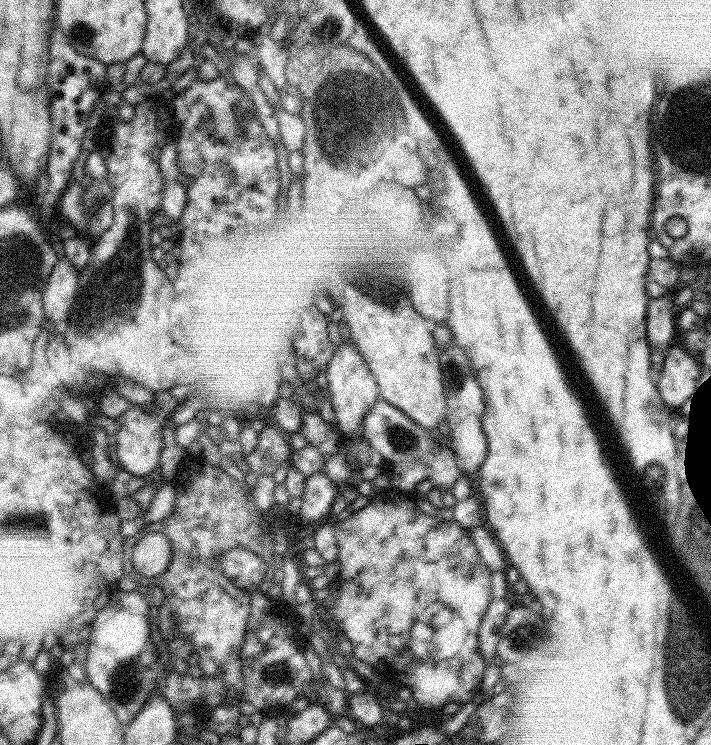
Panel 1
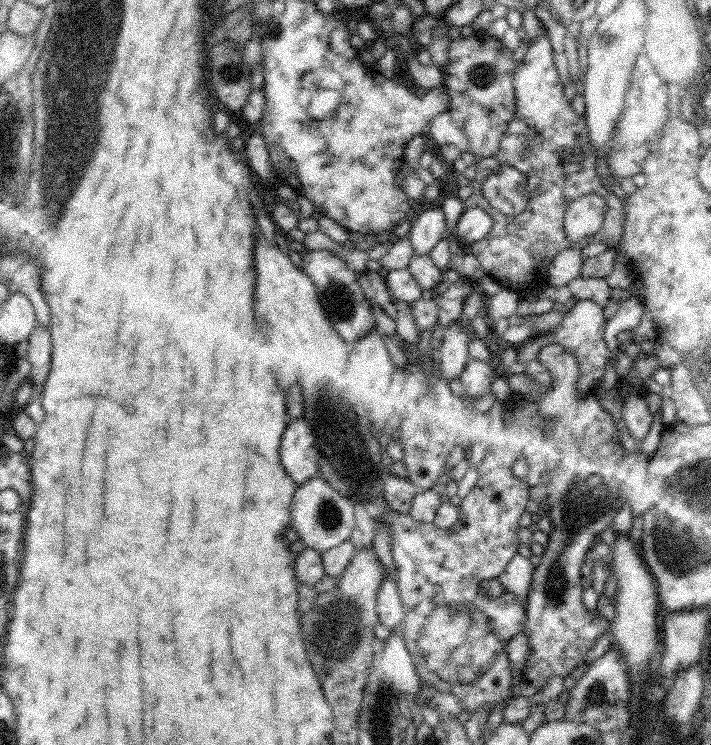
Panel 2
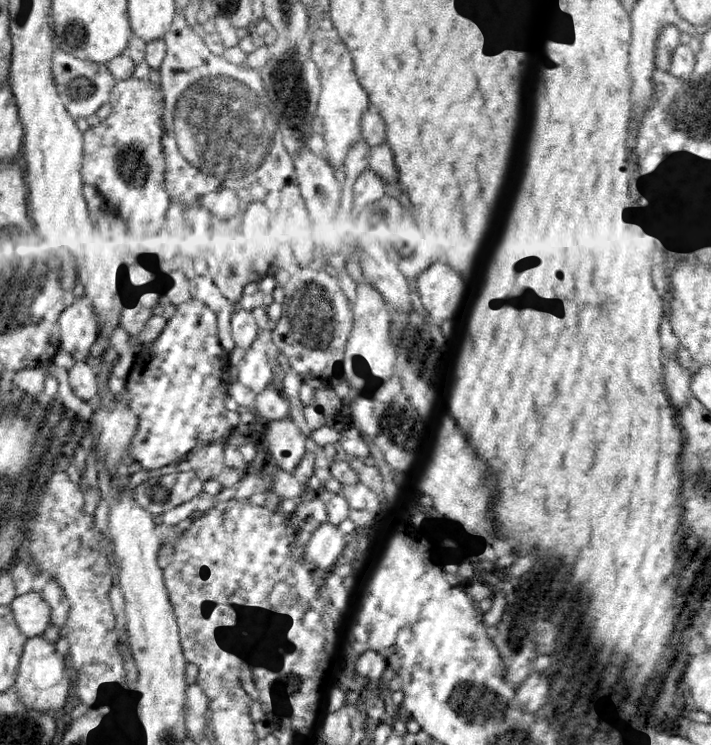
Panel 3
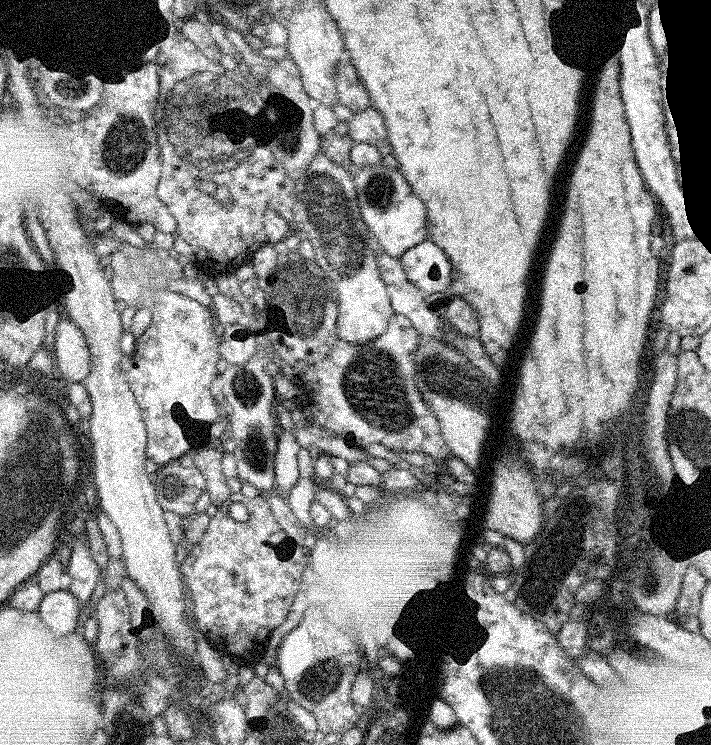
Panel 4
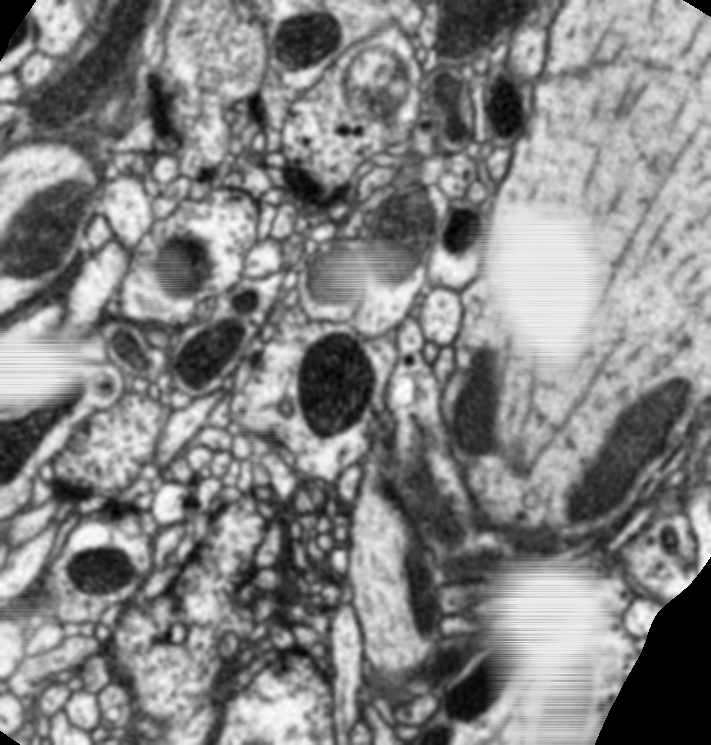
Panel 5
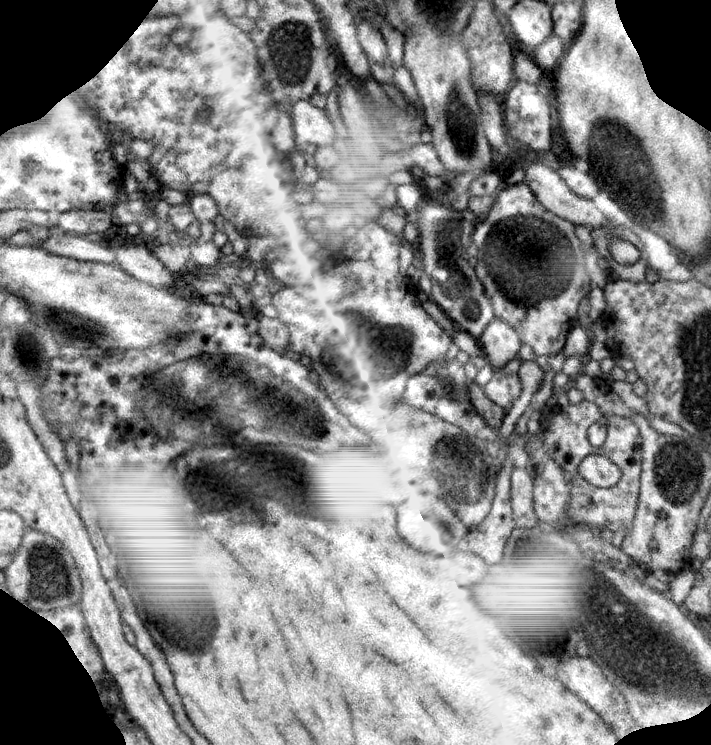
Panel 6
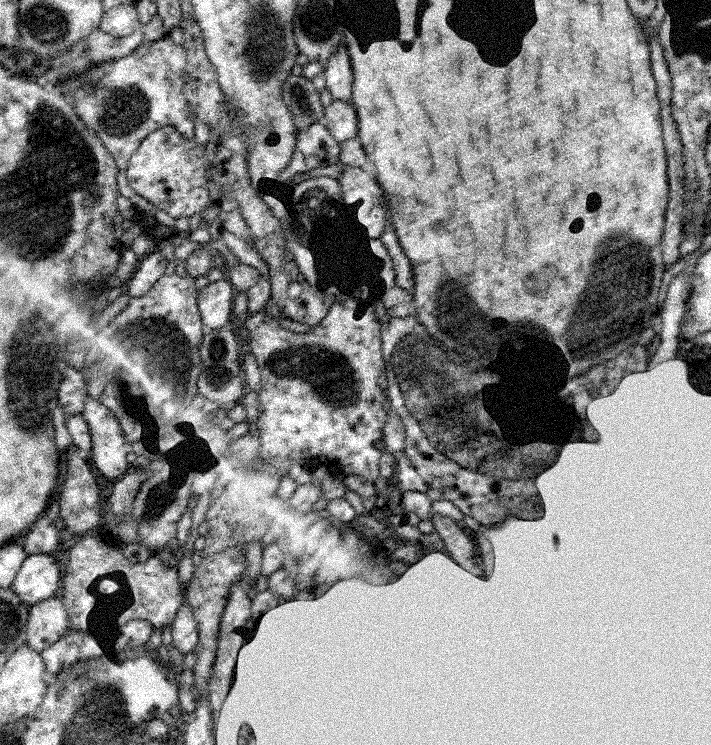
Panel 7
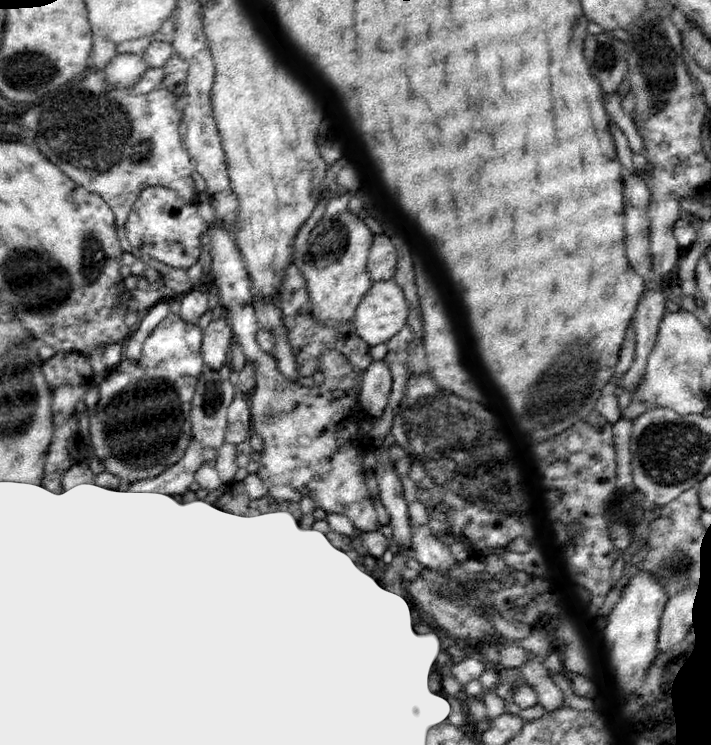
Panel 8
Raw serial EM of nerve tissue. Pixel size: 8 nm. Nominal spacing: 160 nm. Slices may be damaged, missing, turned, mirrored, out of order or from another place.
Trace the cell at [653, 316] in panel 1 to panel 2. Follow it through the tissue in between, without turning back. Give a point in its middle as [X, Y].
[38, 354]

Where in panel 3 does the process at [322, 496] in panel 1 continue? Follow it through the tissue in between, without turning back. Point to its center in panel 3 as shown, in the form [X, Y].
[323, 552]

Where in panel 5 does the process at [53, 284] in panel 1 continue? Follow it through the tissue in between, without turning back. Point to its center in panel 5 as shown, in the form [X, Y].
[128, 209]

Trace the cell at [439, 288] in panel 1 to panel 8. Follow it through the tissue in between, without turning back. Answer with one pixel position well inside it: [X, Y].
[382, 314]

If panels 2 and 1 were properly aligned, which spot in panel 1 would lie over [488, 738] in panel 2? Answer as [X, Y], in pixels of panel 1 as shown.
[181, 32]

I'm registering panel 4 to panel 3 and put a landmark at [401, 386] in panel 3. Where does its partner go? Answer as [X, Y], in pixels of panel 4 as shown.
[393, 366]

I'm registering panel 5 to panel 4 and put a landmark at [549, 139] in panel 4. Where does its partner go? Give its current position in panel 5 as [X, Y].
[619, 297]

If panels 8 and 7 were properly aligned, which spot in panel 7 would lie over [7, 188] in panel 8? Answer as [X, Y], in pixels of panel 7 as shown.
[11, 131]

